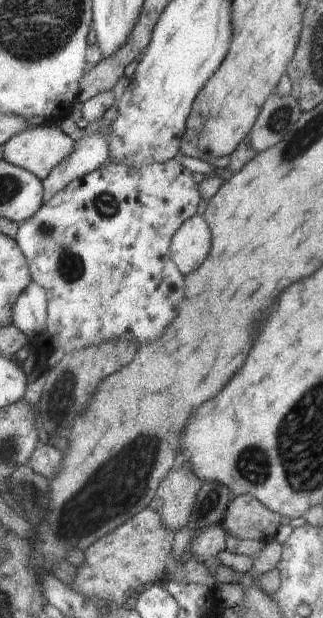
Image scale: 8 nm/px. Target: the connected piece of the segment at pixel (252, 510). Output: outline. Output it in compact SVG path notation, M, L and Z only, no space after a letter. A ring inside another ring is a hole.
M233 496L221 525L226 532L242 540L272 540L281 516L265 508L255 497Z

